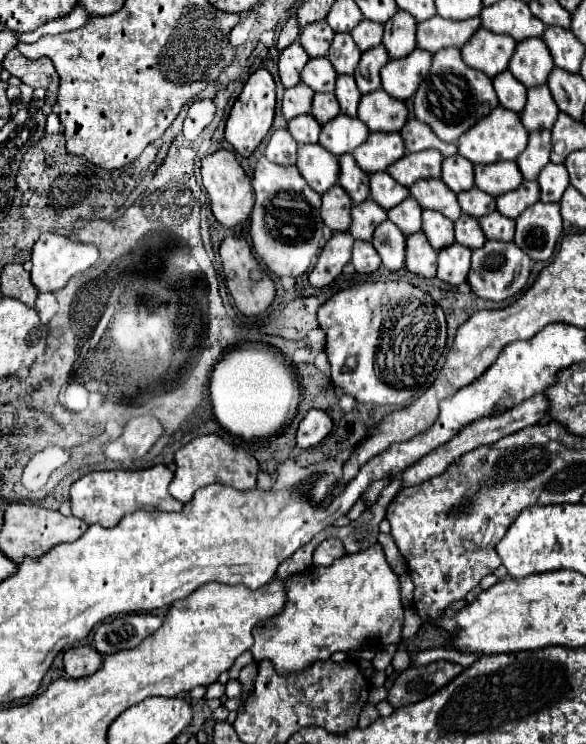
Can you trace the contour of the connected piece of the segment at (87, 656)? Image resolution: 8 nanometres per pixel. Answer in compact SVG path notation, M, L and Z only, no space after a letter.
M74 646L64 652L64 670L70 678L84 678L102 666L104 656L92 646Z

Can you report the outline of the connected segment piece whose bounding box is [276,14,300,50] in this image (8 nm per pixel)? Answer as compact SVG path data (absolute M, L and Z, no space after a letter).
M296 14L290 16L290 20L284 24L280 36L278 36L278 42L276 42L276 48L278 50L284 50L286 46L290 46L292 42L296 42L300 36L300 24L298 24L298 18Z

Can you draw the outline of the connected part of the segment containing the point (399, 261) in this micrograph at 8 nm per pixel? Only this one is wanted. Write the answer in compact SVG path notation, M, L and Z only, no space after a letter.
M390 220L376 226L372 244L382 258L382 264L390 270L400 270L404 266L406 236Z

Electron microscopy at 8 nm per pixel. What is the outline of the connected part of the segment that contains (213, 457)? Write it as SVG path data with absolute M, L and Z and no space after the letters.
M216 434L198 436L192 442L188 442L184 448L176 452L174 464L176 464L176 472L170 484L170 494L184 504L194 496L198 488L208 484L226 484L236 490L252 490L256 486L256 474L258 474L256 458L244 448L224 442Z

